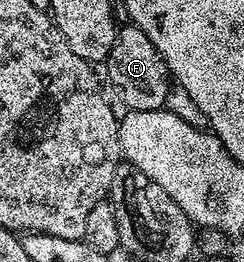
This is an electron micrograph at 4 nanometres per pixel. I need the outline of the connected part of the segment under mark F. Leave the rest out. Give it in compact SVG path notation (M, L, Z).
M128 22L119 29L112 52L106 61L108 80L120 91L120 100L125 109L134 111L158 111L168 103L170 93L170 77L168 67L158 54L154 42L142 34L135 24Z

